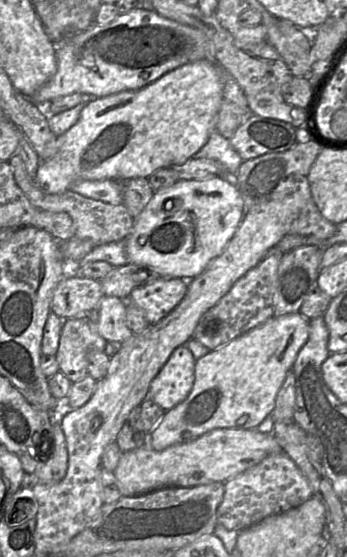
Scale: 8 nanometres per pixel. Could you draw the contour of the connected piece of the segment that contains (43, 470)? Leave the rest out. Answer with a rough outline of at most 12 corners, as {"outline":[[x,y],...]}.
{"outline":[[51,415],[53,451],[33,474],[42,484],[61,481],[68,468],[62,426]]}

